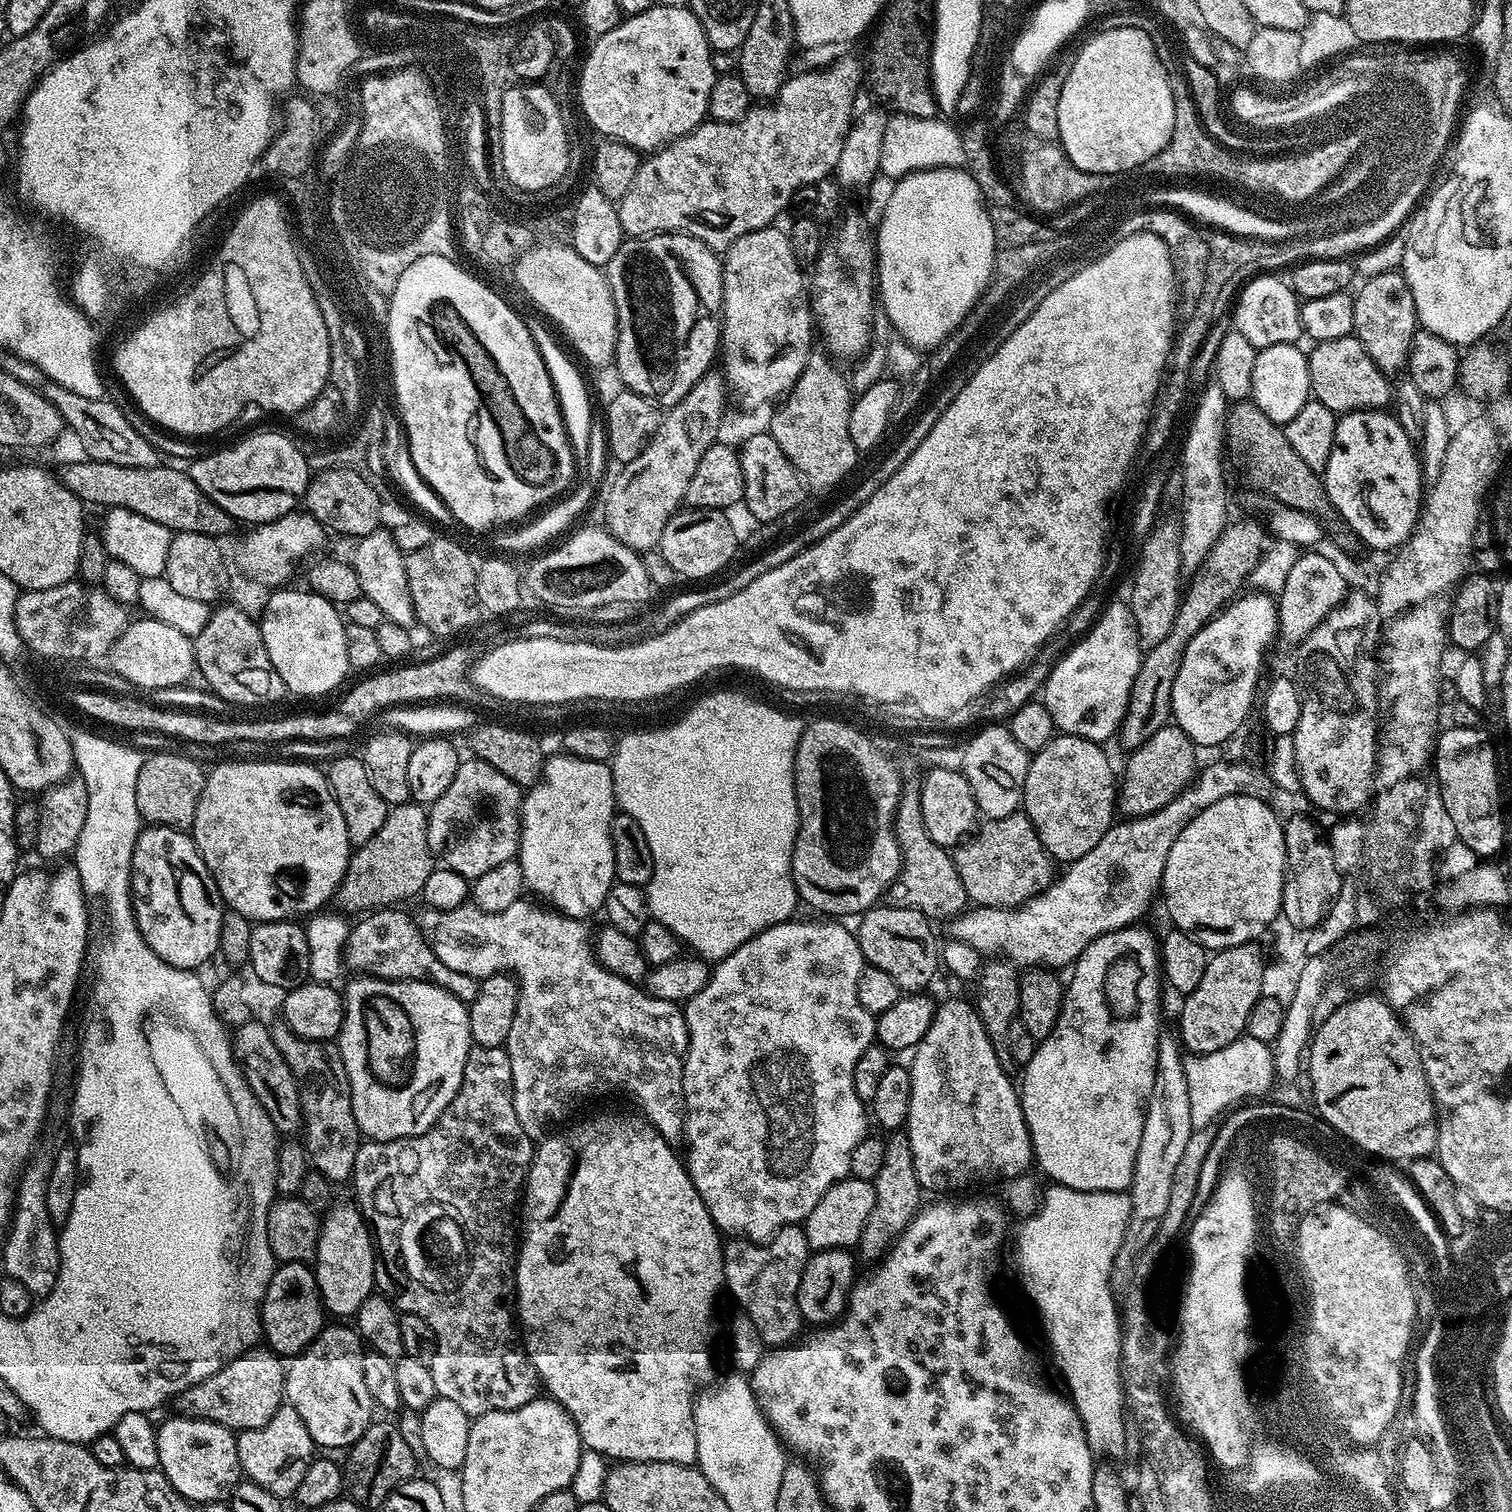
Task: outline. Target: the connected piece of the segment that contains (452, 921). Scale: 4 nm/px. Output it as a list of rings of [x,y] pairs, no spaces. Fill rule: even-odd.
[[[527,898],[516,900],[506,910],[501,912],[484,912],[475,904],[469,902],[461,908],[449,912],[441,912],[435,917],[436,925],[430,932],[430,951],[434,953],[450,970],[458,970],[467,976],[477,978],[494,976],[497,974],[511,974],[520,986],[520,999],[522,1001],[522,1014],[514,1018],[514,1026],[510,1026],[510,1034],[506,1051],[512,1067],[512,1097],[514,1110],[518,1114],[518,1122],[522,1122],[522,1130],[533,1138],[545,1135],[551,1124],[572,1116],[587,1100],[596,1100],[599,1096],[612,1096],[617,1092],[620,1096],[629,1096],[641,1108],[643,1119],[655,1126],[658,1134],[670,1142],[679,1141],[684,1134],[684,1053],[688,1051],[688,1027],[684,1021],[684,1014],[679,1004],[672,1004],[669,1000],[660,1000],[657,996],[648,995],[643,987],[626,982],[618,974],[604,967],[597,959],[594,947],[594,936],[588,933],[588,928],[583,919],[565,916],[556,910],[549,910],[539,903],[531,904]]]

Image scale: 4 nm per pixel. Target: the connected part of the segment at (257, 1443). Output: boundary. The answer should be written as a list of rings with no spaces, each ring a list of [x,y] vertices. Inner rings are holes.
[[[287,1402],[266,1422],[266,1426],[247,1428],[236,1436],[238,1458],[241,1473],[251,1483],[270,1490],[270,1494],[281,1498],[291,1497],[306,1478],[306,1470],[310,1470],[312,1461],[317,1455],[316,1444],[310,1438],[310,1430],[306,1430],[306,1422],[298,1418],[298,1410]]]

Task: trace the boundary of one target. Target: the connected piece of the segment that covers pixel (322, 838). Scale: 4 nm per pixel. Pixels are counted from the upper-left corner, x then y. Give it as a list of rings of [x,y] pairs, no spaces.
[[[236,762],[238,764],[220,764],[213,772],[207,773],[204,789],[198,798],[198,810],[190,829],[190,835],[196,844],[202,862],[210,870],[214,882],[220,891],[220,897],[231,911],[248,917],[253,922],[266,920],[292,920],[300,918],[303,912],[315,913],[323,909],[327,900],[335,897],[336,890],[343,881],[350,855],[350,845],[346,834],[346,822],[342,818],[342,810],[338,810],[338,802],[334,798],[328,777],[323,771],[315,768],[312,762],[290,762],[294,764],[256,764],[260,762]]]

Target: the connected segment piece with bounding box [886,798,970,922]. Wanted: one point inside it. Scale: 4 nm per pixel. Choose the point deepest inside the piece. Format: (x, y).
(929, 882)

